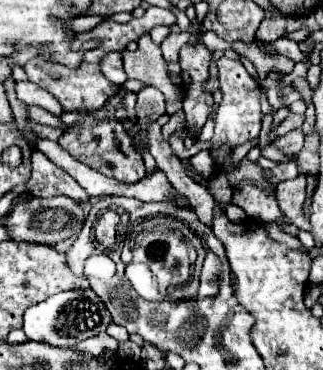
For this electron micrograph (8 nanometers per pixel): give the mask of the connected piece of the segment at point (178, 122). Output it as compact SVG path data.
M180 110L180 112L176 112L176 114L170 116L170 122L168 122L166 126L162 126L162 134L164 134L164 138L168 140L174 130L182 130L182 128L184 128L184 114L182 114L182 110Z

